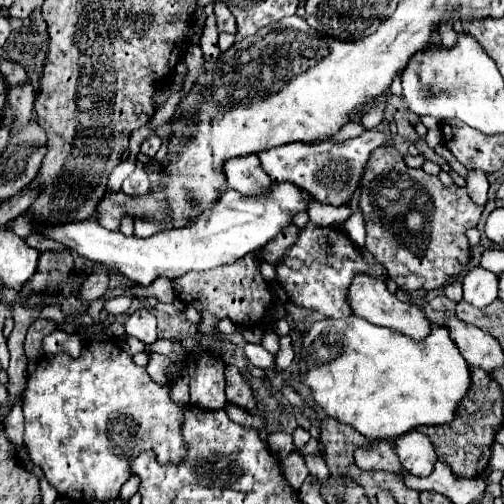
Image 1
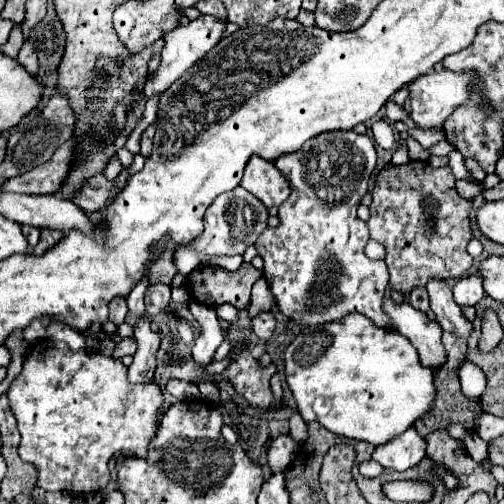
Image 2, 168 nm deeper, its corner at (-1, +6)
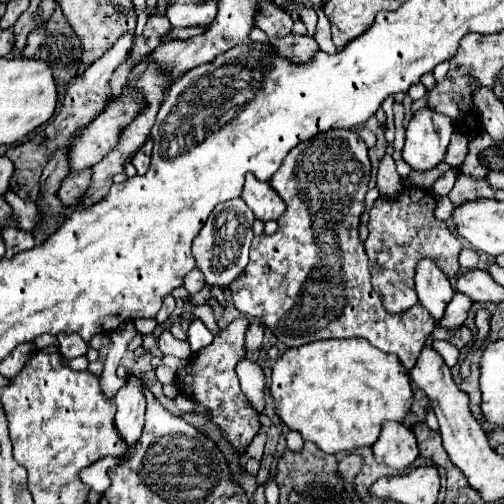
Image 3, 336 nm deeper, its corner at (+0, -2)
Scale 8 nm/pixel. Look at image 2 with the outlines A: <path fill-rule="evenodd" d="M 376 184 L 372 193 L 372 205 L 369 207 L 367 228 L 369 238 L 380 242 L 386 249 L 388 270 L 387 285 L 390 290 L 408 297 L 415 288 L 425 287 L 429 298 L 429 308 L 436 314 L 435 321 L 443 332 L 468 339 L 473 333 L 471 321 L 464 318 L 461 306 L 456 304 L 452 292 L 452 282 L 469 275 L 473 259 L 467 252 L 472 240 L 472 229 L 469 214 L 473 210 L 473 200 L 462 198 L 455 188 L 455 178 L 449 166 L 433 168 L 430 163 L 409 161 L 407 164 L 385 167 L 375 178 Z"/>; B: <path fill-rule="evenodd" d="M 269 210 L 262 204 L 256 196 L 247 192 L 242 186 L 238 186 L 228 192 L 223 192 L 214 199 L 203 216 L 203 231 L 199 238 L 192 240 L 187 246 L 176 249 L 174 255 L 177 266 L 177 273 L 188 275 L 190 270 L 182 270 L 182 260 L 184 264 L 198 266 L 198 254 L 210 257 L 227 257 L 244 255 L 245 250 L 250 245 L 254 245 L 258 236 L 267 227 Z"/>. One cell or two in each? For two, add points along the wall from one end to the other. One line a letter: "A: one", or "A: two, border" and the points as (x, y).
A: two, border (450, 282), (432, 277), (425, 286)
B: one

